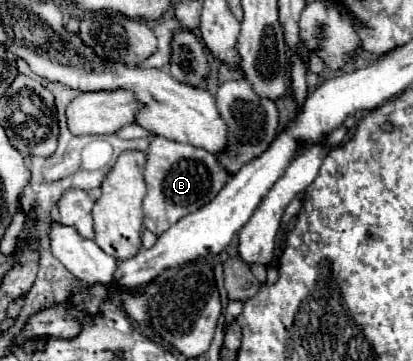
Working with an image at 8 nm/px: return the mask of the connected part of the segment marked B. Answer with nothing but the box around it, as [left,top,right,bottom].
[143,136,229,234]

